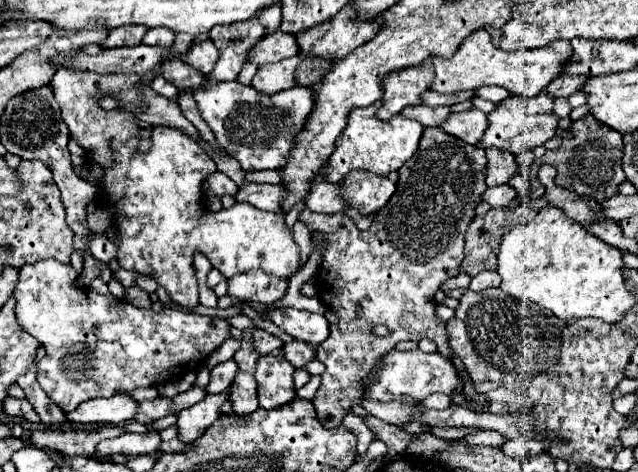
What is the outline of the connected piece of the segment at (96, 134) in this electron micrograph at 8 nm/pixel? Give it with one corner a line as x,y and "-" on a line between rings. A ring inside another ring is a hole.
57,70
51,80
55,100
61,106
61,118
71,130
71,136
87,152
87,180
103,188
107,192
105,198
113,202
109,204
109,212
113,206
117,216
111,218
121,232
119,266
155,278
173,302
187,308
199,304
193,270
195,250
201,250
225,278
261,268
271,276
289,280
299,268
299,248
291,230
285,226
283,214
263,212
246,202
236,202
229,210
209,212
201,206
201,184
217,166
191,136
177,128
155,126
149,152
139,154
139,126
135,124
135,116
123,110
105,112
91,98
93,94
113,92
121,100
139,100
137,84
141,84
137,74
99,76
77,70
-
103,80
115,80
115,84
105,86

